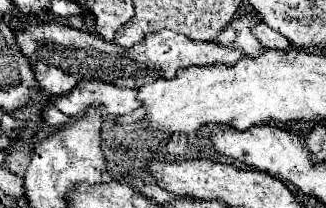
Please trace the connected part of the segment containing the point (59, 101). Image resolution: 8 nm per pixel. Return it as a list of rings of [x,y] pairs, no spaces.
[[[82,81],[72,89],[72,93],[54,97],[52,103],[70,117],[78,117],[90,107],[104,109],[114,117],[128,115],[140,107],[136,101],[136,89],[120,89],[116,85],[98,81]]]

